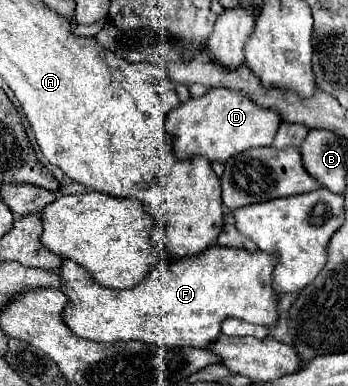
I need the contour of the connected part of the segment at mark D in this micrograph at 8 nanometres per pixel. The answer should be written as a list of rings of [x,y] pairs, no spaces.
[[[209,88],[201,98],[187,100],[179,108],[175,108],[169,118],[171,122],[167,120],[167,132],[173,138],[175,154],[179,158],[199,154],[219,162],[225,162],[231,156],[255,146],[271,146],[281,124],[281,118],[277,118],[277,110],[255,106],[255,102],[245,92],[223,88]]]

